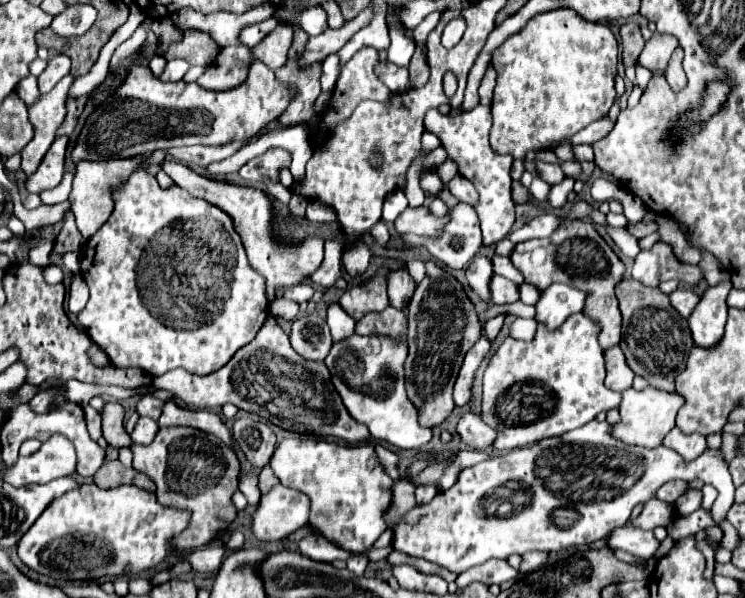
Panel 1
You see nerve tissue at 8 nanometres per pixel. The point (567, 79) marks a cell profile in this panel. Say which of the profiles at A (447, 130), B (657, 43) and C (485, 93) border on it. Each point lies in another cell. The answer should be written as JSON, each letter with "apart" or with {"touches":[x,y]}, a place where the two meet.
{"A":{"touches":[489,137]},"B":"apart","C":{"touches":[494,86]}}

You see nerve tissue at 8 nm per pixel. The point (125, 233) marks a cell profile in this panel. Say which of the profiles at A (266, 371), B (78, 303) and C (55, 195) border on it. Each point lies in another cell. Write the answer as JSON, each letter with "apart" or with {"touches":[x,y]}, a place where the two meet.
{"A":{"touches":[217,369]},"B":{"touches":[87,292]},"C":"apart"}

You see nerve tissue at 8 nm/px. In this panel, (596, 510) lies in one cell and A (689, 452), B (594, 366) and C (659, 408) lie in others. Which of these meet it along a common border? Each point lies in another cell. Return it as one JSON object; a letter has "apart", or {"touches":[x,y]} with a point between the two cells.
{"A":{"touches":[681,455]},"B":{"touches":[549,437]},"C":{"touches":[631,444]}}

